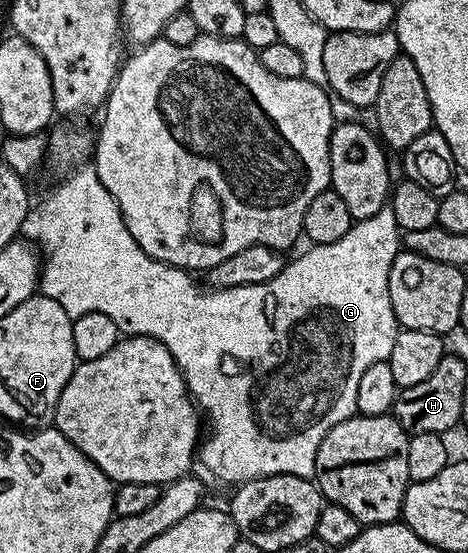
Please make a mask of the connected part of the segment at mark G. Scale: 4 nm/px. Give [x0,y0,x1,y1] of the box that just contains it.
[19,168,401,484]

